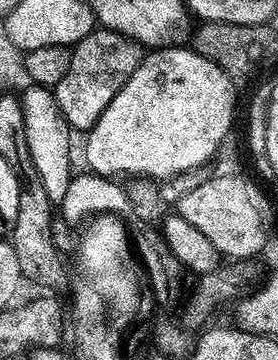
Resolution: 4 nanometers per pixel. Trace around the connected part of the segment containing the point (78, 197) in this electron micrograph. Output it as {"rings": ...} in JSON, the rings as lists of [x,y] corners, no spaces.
{"rings":[[[77,172],[72,175],[67,196],[59,205],[60,217],[62,214],[67,221],[78,222],[78,224],[84,224],[97,215],[117,215],[127,218],[129,231],[137,230],[137,242],[141,242],[141,254],[145,254],[145,266],[149,266],[149,274],[153,274],[153,286],[157,286],[157,294],[161,294],[165,304],[172,303],[173,293],[177,290],[173,277],[176,276],[177,270],[179,271],[179,266],[166,249],[162,231],[156,225],[133,217],[133,203],[129,200],[126,187],[124,185],[121,187],[117,183],[120,181],[104,174],[84,173]]]}

